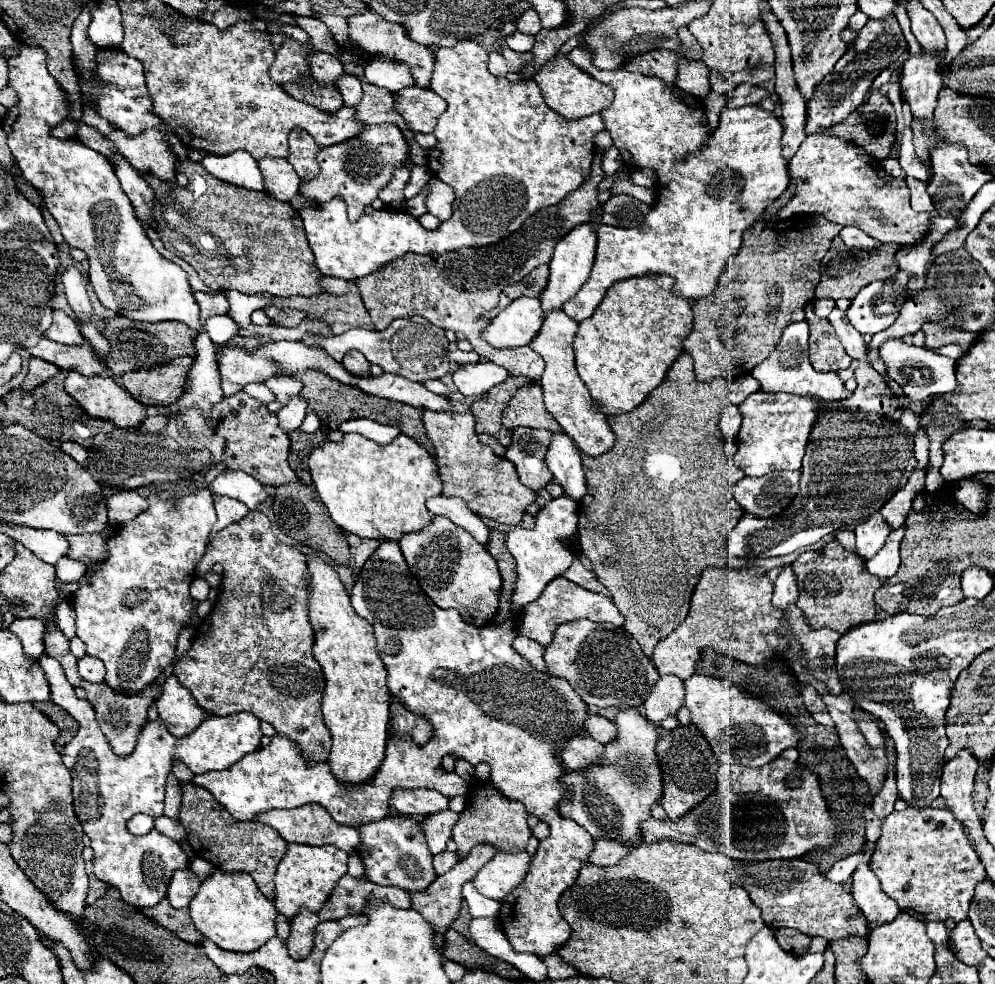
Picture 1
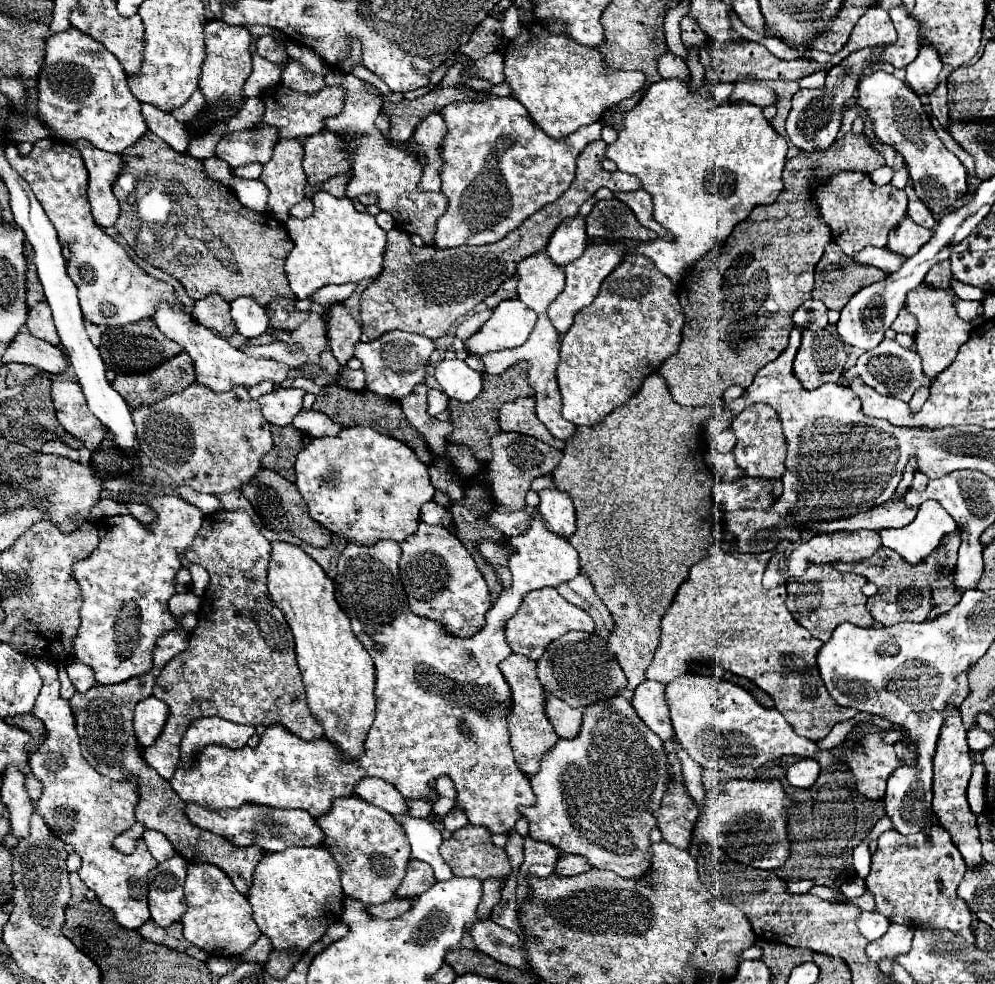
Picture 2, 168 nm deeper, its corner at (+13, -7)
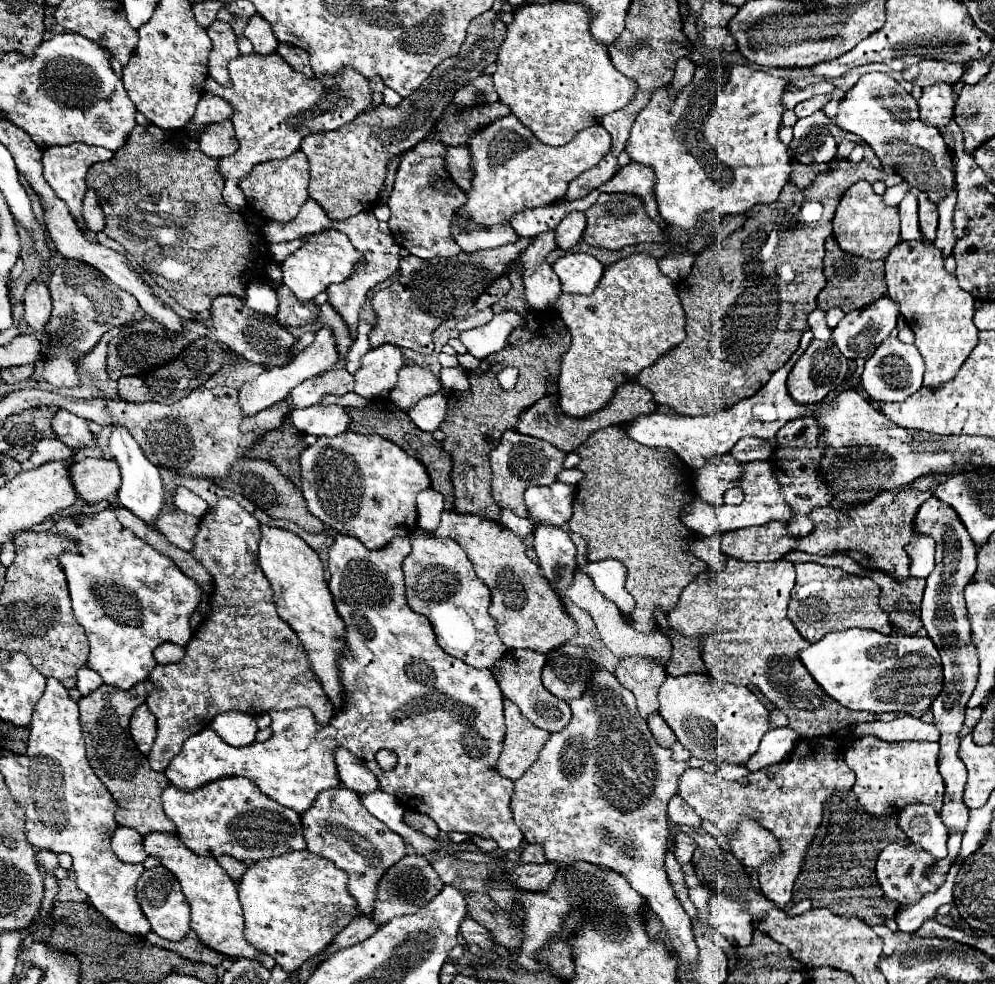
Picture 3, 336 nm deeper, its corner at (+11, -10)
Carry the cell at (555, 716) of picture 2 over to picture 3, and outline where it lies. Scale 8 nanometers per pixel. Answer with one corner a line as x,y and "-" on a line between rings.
513,649
513,651
507,651
505,653
505,661
499,669
499,687
503,691
503,695
507,699
511,699
513,703
519,705
521,713
531,721
535,723
537,727
549,731
549,733
557,733
561,729
565,729
569,725
569,719
571,719
571,711
569,711
569,705
561,699
557,699
555,695
551,695
543,683
541,683
541,669
545,665
545,655
541,653
535,653
535,651
519,651
519,649

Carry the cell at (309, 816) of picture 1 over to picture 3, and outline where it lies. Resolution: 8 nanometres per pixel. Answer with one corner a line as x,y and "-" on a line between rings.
227,777
227,779
219,779
213,783
207,783
195,791
181,791
173,785
169,785
163,795
163,809
165,815
169,815
169,819
177,825
177,833
179,839
197,855
211,855
211,857
219,857
219,855
231,855
239,861
251,863
251,861
261,861
265,857
277,857
291,851
299,851
305,849
305,837
303,837
303,825
301,825
301,817
293,811
293,809
285,809
279,803
275,803
273,799
269,799
267,795
263,795
257,785
249,779
243,777

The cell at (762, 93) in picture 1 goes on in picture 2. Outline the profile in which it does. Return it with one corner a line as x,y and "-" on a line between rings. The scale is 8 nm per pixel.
737,82
731,94
733,100
745,100
755,106
771,106
777,102
777,92
763,82

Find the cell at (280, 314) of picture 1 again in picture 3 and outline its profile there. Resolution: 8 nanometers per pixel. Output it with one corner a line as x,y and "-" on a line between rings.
281,285
276,289
278,299
277,319
281,325
291,325
291,327
303,327
307,323
317,321
319,307
315,303
303,303
299,301
289,287

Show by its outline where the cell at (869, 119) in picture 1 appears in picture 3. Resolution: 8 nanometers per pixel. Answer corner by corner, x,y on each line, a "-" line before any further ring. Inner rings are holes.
849,159
835,161
835,169
827,169
825,173
817,175
817,179
805,189
799,189
789,181
775,203
755,205
745,213
745,223
735,233
697,255
691,275
687,275
685,281
679,281
677,285
679,299
687,315
687,337
655,365
643,369
637,377
637,383
653,393
653,401
657,405
669,405
683,415
719,413
729,405
755,395
769,381
769,377
797,351
801,335
809,329
807,315
803,313
809,313
817,307
815,299
827,283
823,275
824,245
832,235
833,213
841,195
857,179
865,179
869,183
881,179
887,187
903,181
901,175
875,169
865,159
859,163
-
785,263
795,269
795,279
789,283
779,281
779,265

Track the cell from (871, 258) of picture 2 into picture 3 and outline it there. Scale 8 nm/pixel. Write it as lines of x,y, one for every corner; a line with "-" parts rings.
903,241
889,251
885,259
885,281
887,295
901,305
901,315
915,333
915,345
925,359
923,387
939,389
957,375
977,345
979,331
973,325
975,299
959,287
955,275
945,271
941,251
923,241

